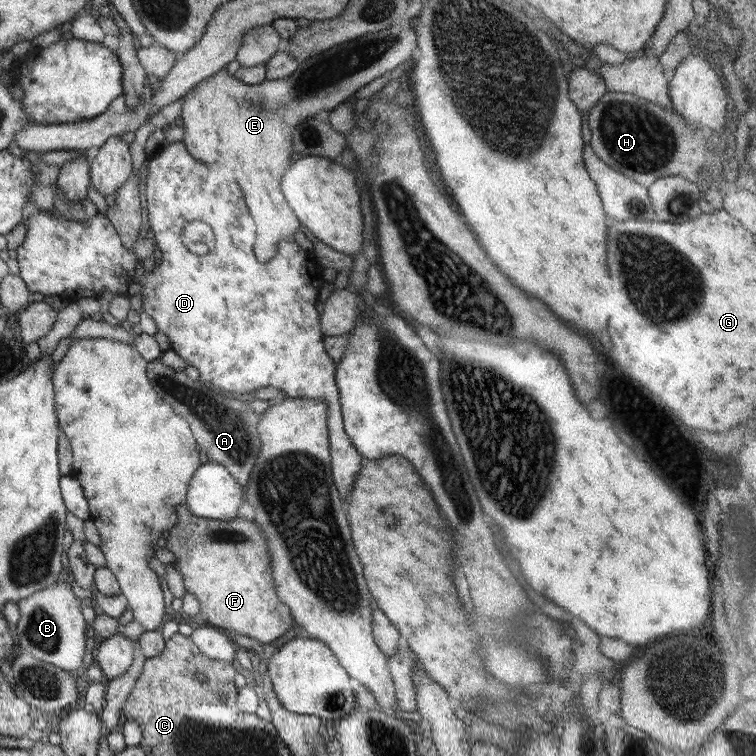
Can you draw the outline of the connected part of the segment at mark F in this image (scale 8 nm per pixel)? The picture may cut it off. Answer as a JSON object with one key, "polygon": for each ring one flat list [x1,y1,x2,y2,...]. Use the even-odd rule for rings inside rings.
{"polygon":[[183,504,176,506,176,510,177,524,169,530,165,549,173,553,172,565,182,574,186,592,193,594,199,601,201,618,207,625,225,631,232,637,248,636,261,644,269,644,291,629,295,623,290,610,276,595,274,580,271,578,264,532,254,522,240,517,233,520,201,520,191,516]]}

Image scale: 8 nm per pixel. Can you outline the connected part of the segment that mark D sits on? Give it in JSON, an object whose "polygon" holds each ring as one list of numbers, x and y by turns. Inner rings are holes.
{"polygon":[[164,143,154,154,150,155,146,161,145,168,147,174,145,176,145,200,146,200,146,216,149,218,150,235,154,237,155,244,159,247,159,252,162,253,159,256,159,265,150,271,144,273,142,269,142,263,139,258,136,258,133,252,128,252,126,248,123,248,121,241,118,239,117,233,114,231,112,224,106,219,105,216,96,213,89,220,83,221,69,221,66,218,60,216,60,214,54,214,53,217,50,213,40,211,37,215,30,216,26,222,28,223,29,229,26,231,24,241,16,248,16,261,19,269,19,276,25,283,27,290,30,293,39,292,39,294,45,296,51,296,51,294,57,294,64,297,67,300,76,300,79,298,99,298,103,291,111,291,114,296,121,295,129,298,132,295,142,294,142,311,145,312,149,317,152,318,155,323,156,330,162,332,169,339,171,344,170,350,173,350,177,356,182,358,185,363,189,366,195,367,199,372,199,380,210,387,215,387,221,392,233,392,233,394,246,394,253,393,259,388,277,388,279,392,283,392,285,397,289,398,304,398,304,399,321,399,324,403,327,403,327,430,328,430,328,441,329,441,329,454,330,454,330,466,332,472,332,480,335,489,339,492,340,497,343,499,347,498,347,494,351,493,351,486,355,483,355,477,359,474,361,467,362,456,355,450,352,445,350,438,345,434,342,424,342,415,340,412,340,406,338,399,338,388,335,384,335,363,327,356,325,349,323,348,323,334,320,331,320,314,315,310,315,301,318,300,318,292,323,283,321,278,320,266,314,261,313,254,305,251,305,249,299,248,297,243,291,238,289,242,281,242,279,244,279,252,277,256,273,258,279,260,279,280,277,284,269,284,267,280,267,266,269,264,259,264,251,252,251,244,253,244,253,220,249,218,247,214,247,208,245,208,244,198,241,198,241,189,238,184,235,184,235,178,231,174,229,168,225,166,215,166,211,164,211,168,207,168,207,164,203,164,195,160,184,148,182,143,166,144],[187,220,207,220,207,224,211,224,211,232,215,232,215,244,211,244,211,250,203,256,197,254,191,254,179,238,179,232,183,232,183,224,187,224]]}

